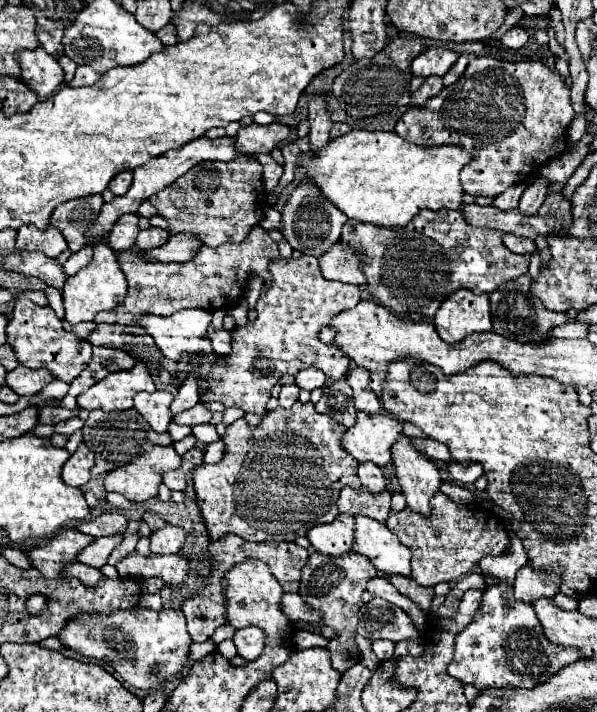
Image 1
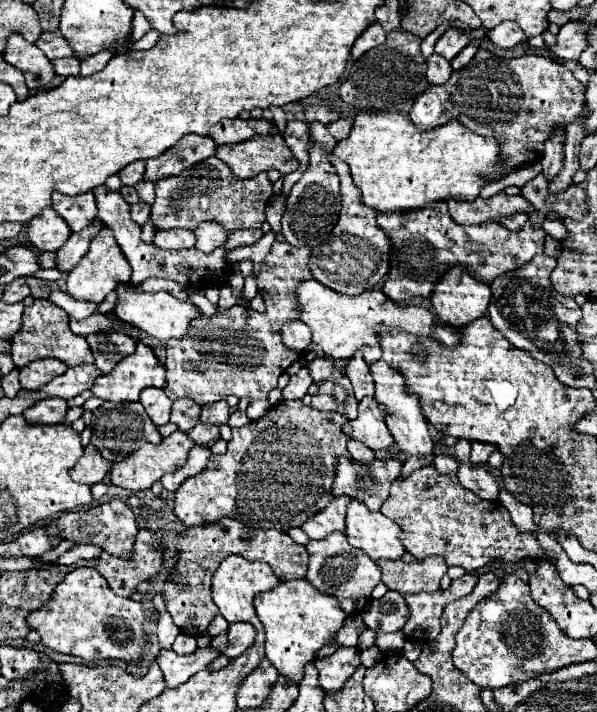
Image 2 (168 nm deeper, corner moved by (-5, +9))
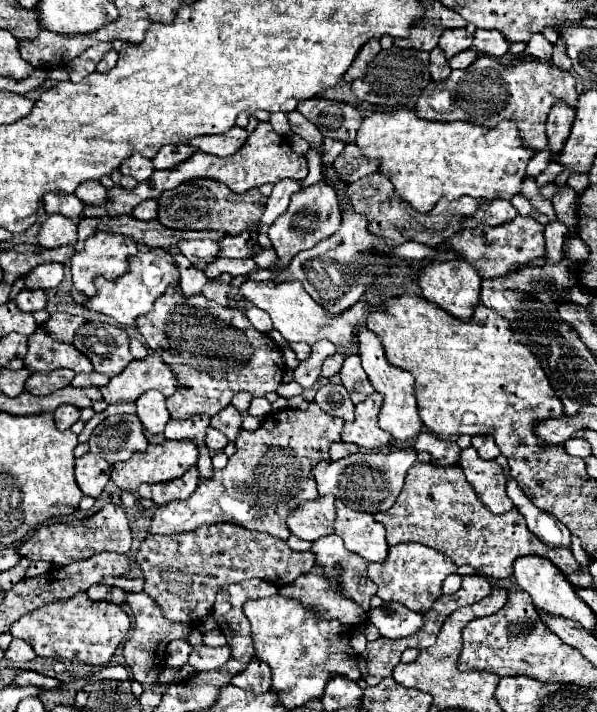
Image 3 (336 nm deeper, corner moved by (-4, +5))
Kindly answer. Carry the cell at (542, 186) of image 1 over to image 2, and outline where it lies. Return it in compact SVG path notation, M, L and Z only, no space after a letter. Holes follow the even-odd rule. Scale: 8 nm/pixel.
M559 127L555 131L555 137L551 137L545 143L545 155L541 163L543 163L543 175L547 179L553 179L563 169L563 127Z

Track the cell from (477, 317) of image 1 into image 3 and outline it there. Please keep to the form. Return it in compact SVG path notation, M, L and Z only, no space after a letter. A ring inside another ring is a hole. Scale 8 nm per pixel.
M430 261L420 269L420 289L424 299L428 299L430 303L436 303L438 307L442 307L446 313L450 313L456 319L462 321L470 321L468 317L472 317L472 311L480 299L480 275L476 273L476 269L472 269L472 265L468 265L466 261Z

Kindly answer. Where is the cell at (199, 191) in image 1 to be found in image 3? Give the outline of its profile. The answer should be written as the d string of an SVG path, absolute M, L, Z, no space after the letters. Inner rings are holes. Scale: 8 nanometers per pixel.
M196 179L176 189L162 193L158 199L158 221L168 229L178 231L202 231L202 229L224 229L228 235L238 235L244 229L256 225L264 213L266 197L258 189L236 195L224 183L212 179Z

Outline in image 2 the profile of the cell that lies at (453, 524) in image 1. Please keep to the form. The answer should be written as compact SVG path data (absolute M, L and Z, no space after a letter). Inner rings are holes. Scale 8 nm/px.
M433 465L413 471L405 481L397 479L381 513L401 527L401 541L417 561L435 557L439 551L441 555L437 557L443 557L447 565L473 571L495 559L513 563L543 555L537 537L533 533L519 533L505 507L473 495L459 483L457 475L439 475Z

